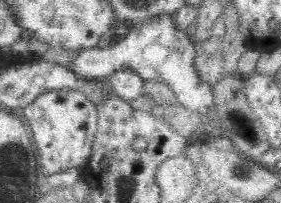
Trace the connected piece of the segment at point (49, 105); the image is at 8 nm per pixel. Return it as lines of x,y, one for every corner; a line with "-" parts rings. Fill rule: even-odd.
66,88
43,93
18,113
31,129
36,161
44,176
55,176
70,167
84,168
92,154
97,111
82,91

